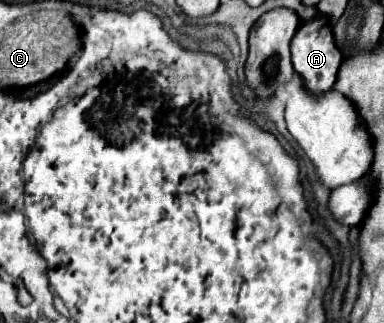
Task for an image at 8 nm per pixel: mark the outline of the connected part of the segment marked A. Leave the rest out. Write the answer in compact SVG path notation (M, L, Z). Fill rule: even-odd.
M318 16L318 18L310 20L310 22L304 22L298 28L296 36L292 38L292 66L294 66L296 74L302 76L304 88L310 94L320 96L320 94L326 94L328 90L332 90L338 68L340 68L340 62L342 62L342 56L340 56L340 52L338 52L338 48L334 44L332 28L330 28L330 24L326 24L326 20L322 20Z

